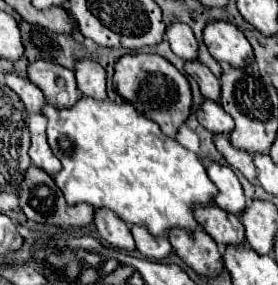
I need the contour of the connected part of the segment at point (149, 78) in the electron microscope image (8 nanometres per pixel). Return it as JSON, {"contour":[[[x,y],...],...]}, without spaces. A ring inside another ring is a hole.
{"contour":[[[123,55],[115,63],[113,83],[117,93],[129,101],[139,113],[155,121],[167,137],[175,137],[177,129],[185,123],[191,113],[191,87],[183,73],[179,73],[165,57],[161,55]]]}

